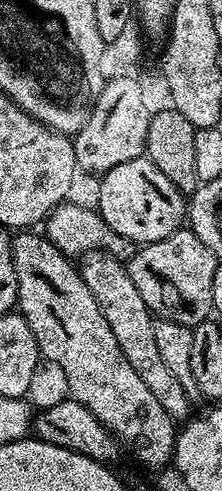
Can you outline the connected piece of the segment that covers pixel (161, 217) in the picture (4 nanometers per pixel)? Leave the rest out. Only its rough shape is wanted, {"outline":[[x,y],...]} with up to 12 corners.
{"outline":[[147,158],[100,177],[114,236],[154,244],[182,227],[186,197]]}

